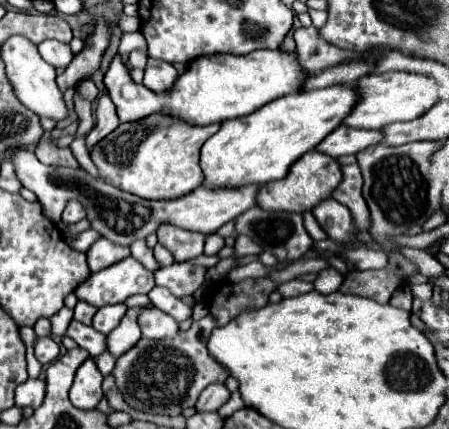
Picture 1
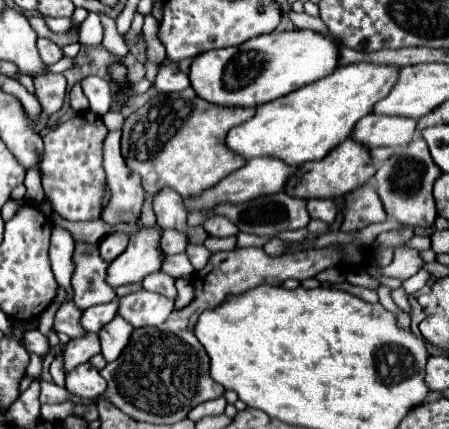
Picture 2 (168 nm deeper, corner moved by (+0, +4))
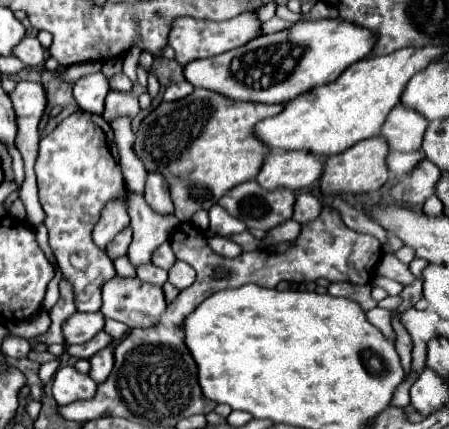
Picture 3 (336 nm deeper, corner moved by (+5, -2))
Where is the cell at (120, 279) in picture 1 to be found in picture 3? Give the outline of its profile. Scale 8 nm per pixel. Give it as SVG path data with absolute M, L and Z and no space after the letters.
M131 192L127 206L133 228L133 242L127 256L131 258L133 266L139 266L151 262L153 250L169 240L169 234L175 232L179 220L173 214L157 214L137 192Z

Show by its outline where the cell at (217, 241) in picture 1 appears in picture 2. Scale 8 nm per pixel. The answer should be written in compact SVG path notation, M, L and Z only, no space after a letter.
M212 216L212 218L206 218L204 220L204 230L210 234L210 236L236 236L238 228L224 216Z

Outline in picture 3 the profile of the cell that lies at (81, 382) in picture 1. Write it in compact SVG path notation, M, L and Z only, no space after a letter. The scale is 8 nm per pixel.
M73 366L59 368L53 378L53 398L61 406L71 404L75 400L87 400L95 396L95 390L95 382L87 374L77 372Z

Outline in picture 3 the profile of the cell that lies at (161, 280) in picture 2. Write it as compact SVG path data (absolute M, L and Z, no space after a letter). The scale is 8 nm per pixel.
M155 264L137 266L137 276L141 280L147 280L149 284L157 284L157 286L163 286L167 282L167 272Z

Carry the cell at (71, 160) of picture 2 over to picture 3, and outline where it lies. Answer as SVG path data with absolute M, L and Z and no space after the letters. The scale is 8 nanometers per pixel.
M75 112L65 118L51 134L39 142L39 158L35 164L39 202L45 212L45 226L49 230L49 246L61 266L63 276L75 284L75 306L79 312L97 312L101 308L101 288L115 276L113 260L95 248L91 232L107 202L119 200L125 194L125 182L119 168L119 150L113 140L113 130L103 116L89 112Z

